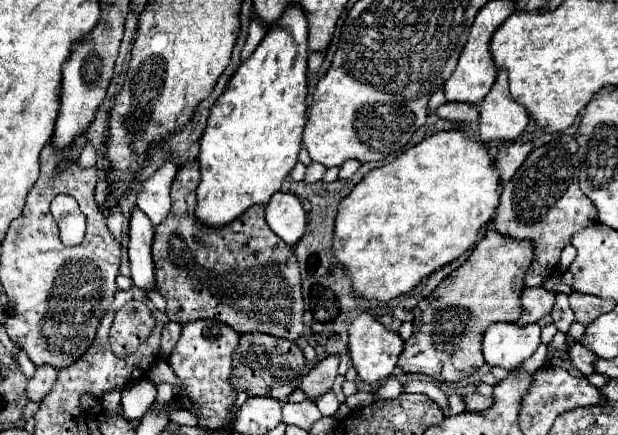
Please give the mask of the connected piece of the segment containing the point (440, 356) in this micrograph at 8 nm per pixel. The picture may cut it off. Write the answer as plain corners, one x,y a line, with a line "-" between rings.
488,230
484,240
480,240
470,254
470,258
458,270
446,276
438,284
438,288
414,308
414,332
406,340
404,352
398,358
400,370
406,374
428,374
438,382
458,382
472,376
476,372
472,368
480,368
484,364
484,330
496,322
516,322
522,314
520,294
524,290
524,274
532,264
532,252
534,248
530,240
516,242
512,238
502,238
496,230

